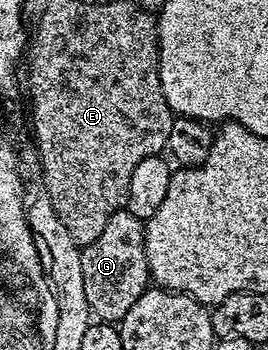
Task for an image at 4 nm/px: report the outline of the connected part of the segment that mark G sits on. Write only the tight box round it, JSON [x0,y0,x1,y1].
[81,209,150,324]

